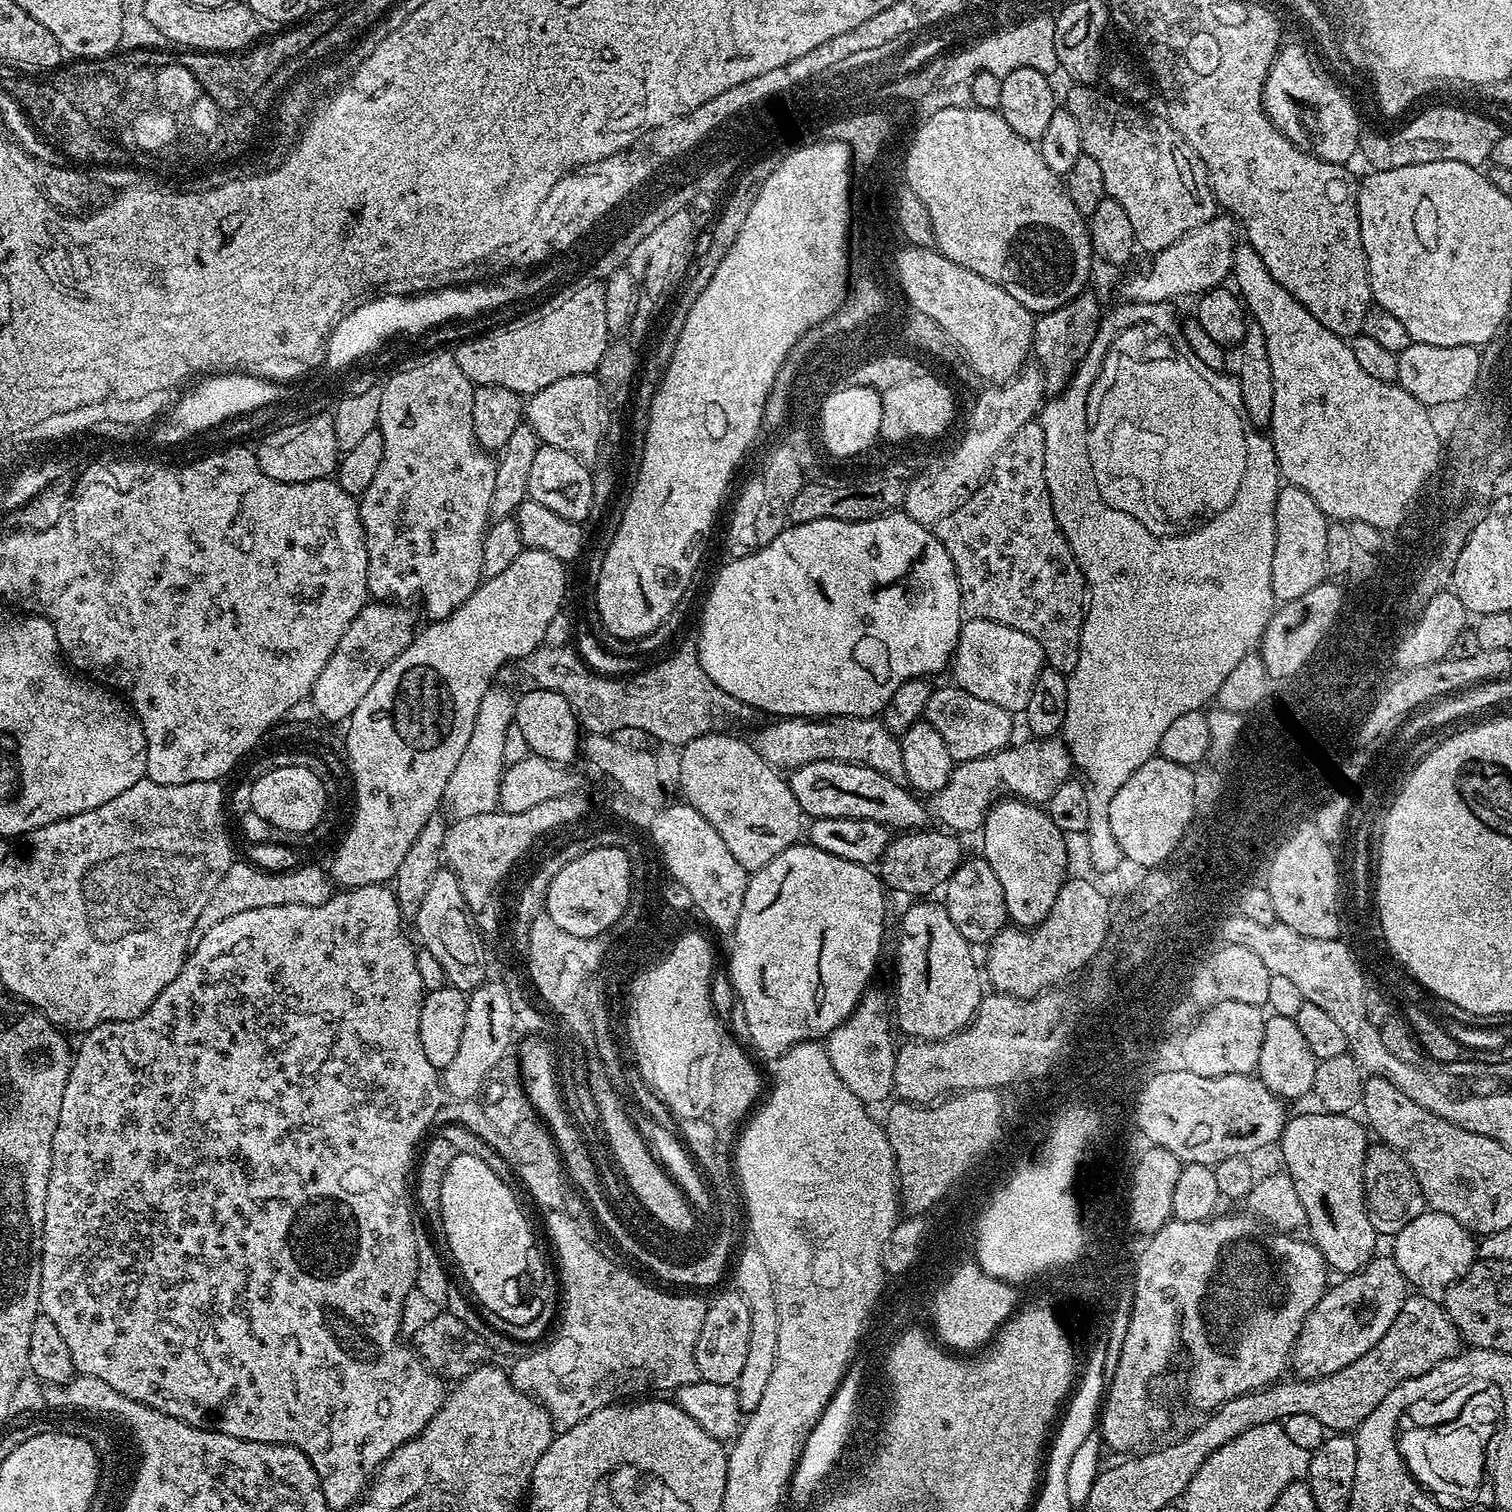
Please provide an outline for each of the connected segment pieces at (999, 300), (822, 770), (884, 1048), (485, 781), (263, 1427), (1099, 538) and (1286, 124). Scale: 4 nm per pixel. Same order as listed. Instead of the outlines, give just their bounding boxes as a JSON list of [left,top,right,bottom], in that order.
[[896,247,1033,382],[787,760,925,830],[826,990,897,1105],[443,687,514,817],[40,884,446,1510],[1038,319,1282,798],[1264,43,1360,165]]

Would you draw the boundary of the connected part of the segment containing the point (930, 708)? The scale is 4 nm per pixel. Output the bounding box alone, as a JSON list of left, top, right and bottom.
[923,686,1013,762]

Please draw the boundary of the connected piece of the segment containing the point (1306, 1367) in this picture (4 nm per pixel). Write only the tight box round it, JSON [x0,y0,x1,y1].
[1290,1255,1410,1380]

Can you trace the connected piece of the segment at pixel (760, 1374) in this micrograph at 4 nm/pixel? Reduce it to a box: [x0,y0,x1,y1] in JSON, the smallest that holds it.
[735,1246,778,1413]

